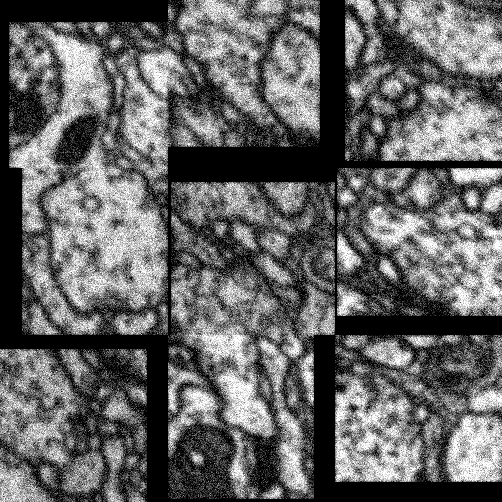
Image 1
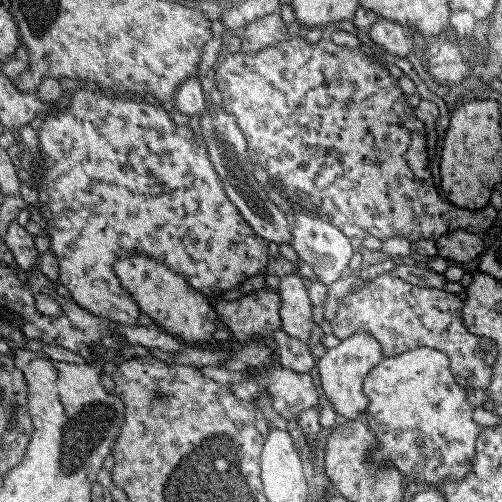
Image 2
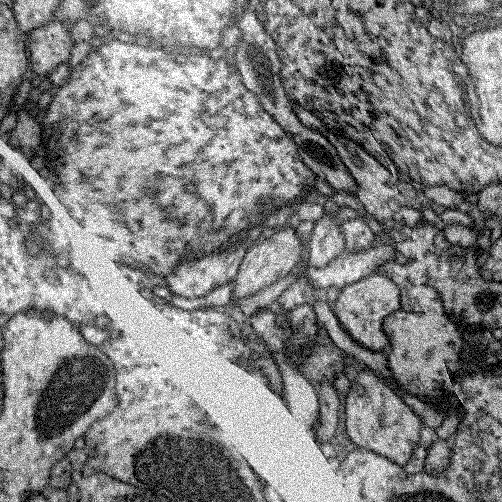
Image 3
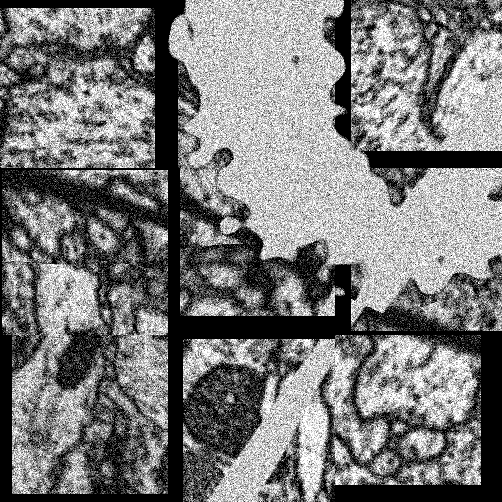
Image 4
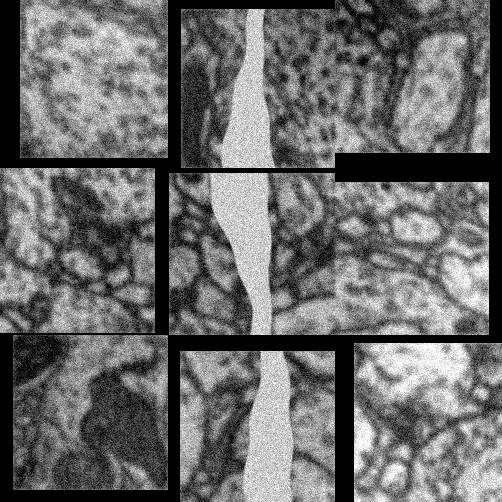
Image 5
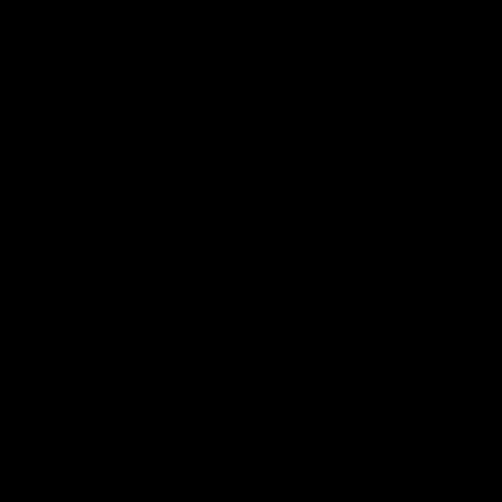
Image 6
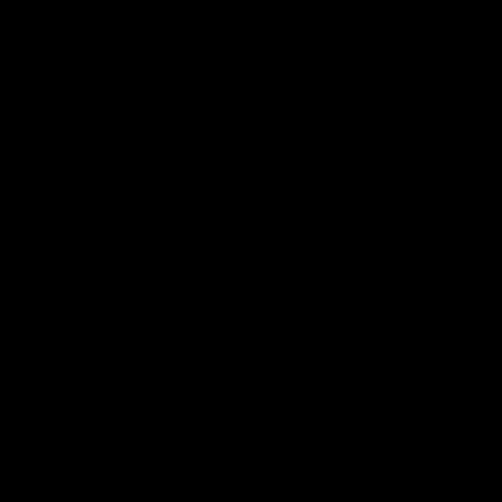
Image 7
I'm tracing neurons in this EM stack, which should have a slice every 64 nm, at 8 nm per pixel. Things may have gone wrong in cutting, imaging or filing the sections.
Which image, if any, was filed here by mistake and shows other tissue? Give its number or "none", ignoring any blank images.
none

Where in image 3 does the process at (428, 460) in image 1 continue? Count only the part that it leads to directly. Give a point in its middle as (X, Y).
(441, 32)

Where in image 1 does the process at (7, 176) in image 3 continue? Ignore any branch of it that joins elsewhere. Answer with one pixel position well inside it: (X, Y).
(170, 66)

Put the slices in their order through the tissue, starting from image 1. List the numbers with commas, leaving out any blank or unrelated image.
1, 4, 2, 5, 3

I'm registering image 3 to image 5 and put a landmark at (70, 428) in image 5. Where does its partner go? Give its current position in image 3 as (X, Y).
(117, 476)

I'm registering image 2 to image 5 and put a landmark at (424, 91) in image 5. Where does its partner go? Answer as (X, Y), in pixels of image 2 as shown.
(468, 150)

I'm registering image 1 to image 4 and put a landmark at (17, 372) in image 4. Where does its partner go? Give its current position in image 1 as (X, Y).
(22, 146)

